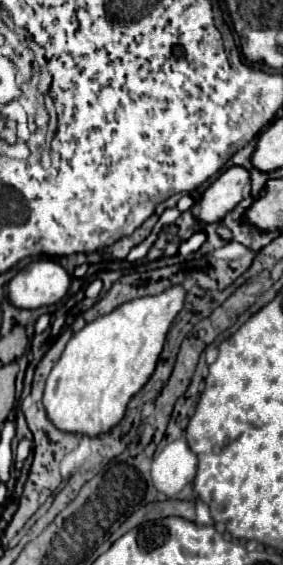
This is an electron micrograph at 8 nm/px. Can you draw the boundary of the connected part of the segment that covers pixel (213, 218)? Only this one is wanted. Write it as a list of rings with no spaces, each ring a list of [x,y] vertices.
[[[243,167],[227,169],[219,179],[215,179],[201,199],[193,205],[195,221],[201,225],[221,221],[243,197],[243,187],[249,185],[249,171]]]

